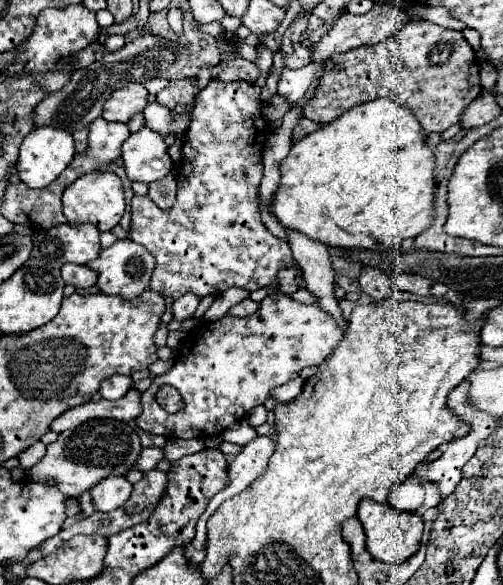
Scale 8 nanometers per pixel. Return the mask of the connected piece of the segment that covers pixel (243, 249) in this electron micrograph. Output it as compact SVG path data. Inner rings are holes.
M212 78L196 98L192 120L184 134L176 204L170 210L162 210L148 196L132 198L130 238L156 258L156 268L150 280L152 290L172 298L180 298L186 292L194 292L202 298L232 286L252 292L266 286L278 286L278 272L286 266L298 266L290 246L270 234L260 218L258 188L264 172L262 148L270 136L268 122L262 116L260 92L262 88L256 82L222 82Z

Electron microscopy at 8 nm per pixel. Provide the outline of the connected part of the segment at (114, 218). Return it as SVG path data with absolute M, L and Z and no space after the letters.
M114 172L84 174L84 176L80 176L78 180L74 180L64 190L64 194L62 194L62 206L64 206L64 216L68 218L70 224L92 222L102 232L104 230L112 230L120 222L120 218L124 214L124 208L126 208L122 180Z

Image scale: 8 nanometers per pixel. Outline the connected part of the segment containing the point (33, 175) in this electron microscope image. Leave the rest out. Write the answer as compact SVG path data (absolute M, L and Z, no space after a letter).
M40 126L36 128L36 132L30 132L24 138L24 144L20 146L20 158L18 158L16 170L20 174L20 180L28 184L30 188L44 188L50 182L54 182L62 170L66 170L74 154L76 154L76 148L74 148L74 138L70 132L52 128L52 126Z

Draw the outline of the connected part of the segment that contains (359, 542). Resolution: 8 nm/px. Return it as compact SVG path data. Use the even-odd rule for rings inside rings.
M350 518L342 526L342 536L350 544L352 554L362 554L366 550L366 534L358 518Z

